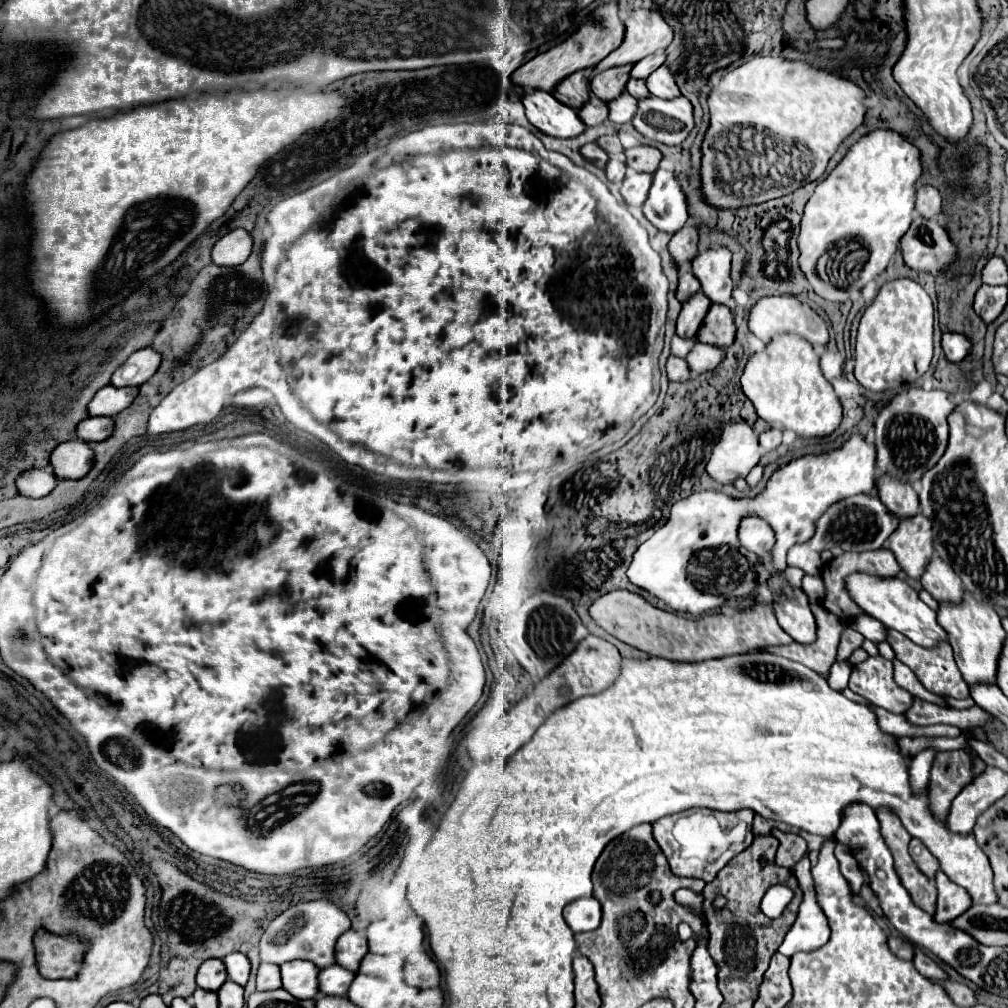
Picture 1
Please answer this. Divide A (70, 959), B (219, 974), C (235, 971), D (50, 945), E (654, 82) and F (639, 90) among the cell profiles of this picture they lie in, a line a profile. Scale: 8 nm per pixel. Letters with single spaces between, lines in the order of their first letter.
A D
B
C
E
F

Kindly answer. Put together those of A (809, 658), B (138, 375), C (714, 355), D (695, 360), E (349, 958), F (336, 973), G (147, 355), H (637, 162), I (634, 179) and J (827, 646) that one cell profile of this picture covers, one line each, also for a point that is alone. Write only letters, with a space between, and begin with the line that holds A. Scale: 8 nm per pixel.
A J
B G
C D
E
F
H
I

